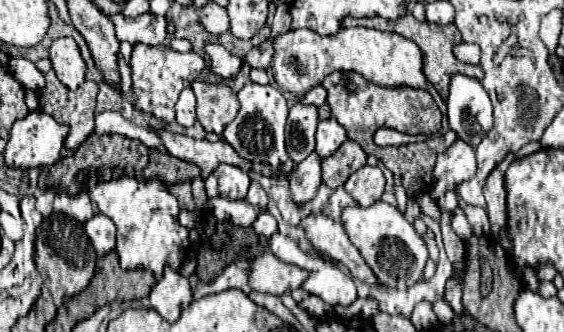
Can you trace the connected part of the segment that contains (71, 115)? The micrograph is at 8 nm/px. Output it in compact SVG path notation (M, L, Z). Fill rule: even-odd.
M50 70L46 74L46 86L40 92L40 110L50 114L56 122L60 124L68 124L70 132L64 140L64 148L66 150L76 150L92 132L94 132L94 108L96 108L96 94L98 94L98 84L96 82L84 82L78 90L68 90L58 78L56 74Z

